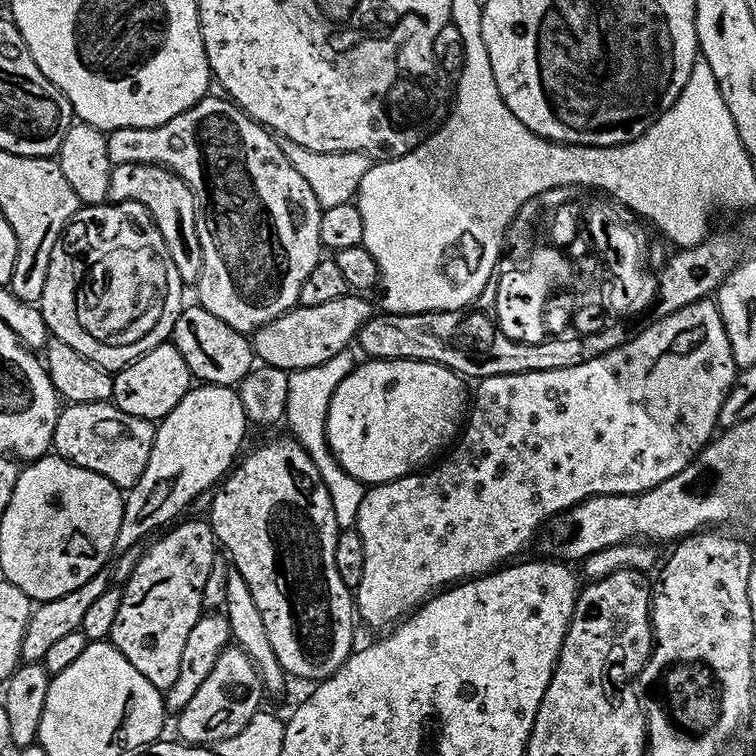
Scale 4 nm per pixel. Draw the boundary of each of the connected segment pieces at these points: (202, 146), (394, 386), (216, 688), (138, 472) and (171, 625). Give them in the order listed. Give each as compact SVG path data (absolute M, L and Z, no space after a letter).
M209 95L182 114L170 118L170 122L162 122L153 128L116 128L113 132L107 133L107 138L108 153L113 164L160 164L181 176L190 186L196 203L198 242L202 246L202 270L194 285L196 296L200 299L197 300L199 307L210 310L210 314L214 314L214 318L222 318L222 322L226 322L226 326L234 326L234 330L245 334L255 332L262 325L279 318L282 313L297 307L302 282L306 282L310 270L314 270L314 266L322 258L322 245L318 238L318 222L322 209L318 198L314 198L314 190L310 190L306 178L302 178L302 174L298 174L298 170L294 170L294 166L290 166L290 158L286 158L286 154L282 154L280 140L273 133L262 127L258 121L252 120L231 100Z
M371 358L363 362L365 364L357 363L352 371L346 374L346 378L338 382L330 398L324 437L328 439L328 445L344 472L359 480L361 484L371 486L415 473L429 463L427 460L439 448L447 449L457 439L458 426L465 423L470 396L469 393L464 393L465 377L441 364L421 360Z
M224 648L222 654L218 654L218 662L214 662L214 670L210 670L194 698L190 698L175 717L175 735L185 744L213 746L238 734L252 716L261 711L260 692L262 685L256 663L241 648Z
M65 403L56 414L52 448L62 459L86 470L94 470L102 474L102 478L110 478L117 488L127 490L142 478L142 470L146 470L146 462L150 462L155 437L156 424L153 421L126 414L117 404Z
M207 519L183 520L173 523L160 534L165 536L157 535L151 541L153 544L141 551L140 560L123 581L122 602L110 637L122 658L126 658L146 682L161 690L174 686L178 678L186 637L202 614L203 587L218 555L216 536Z

